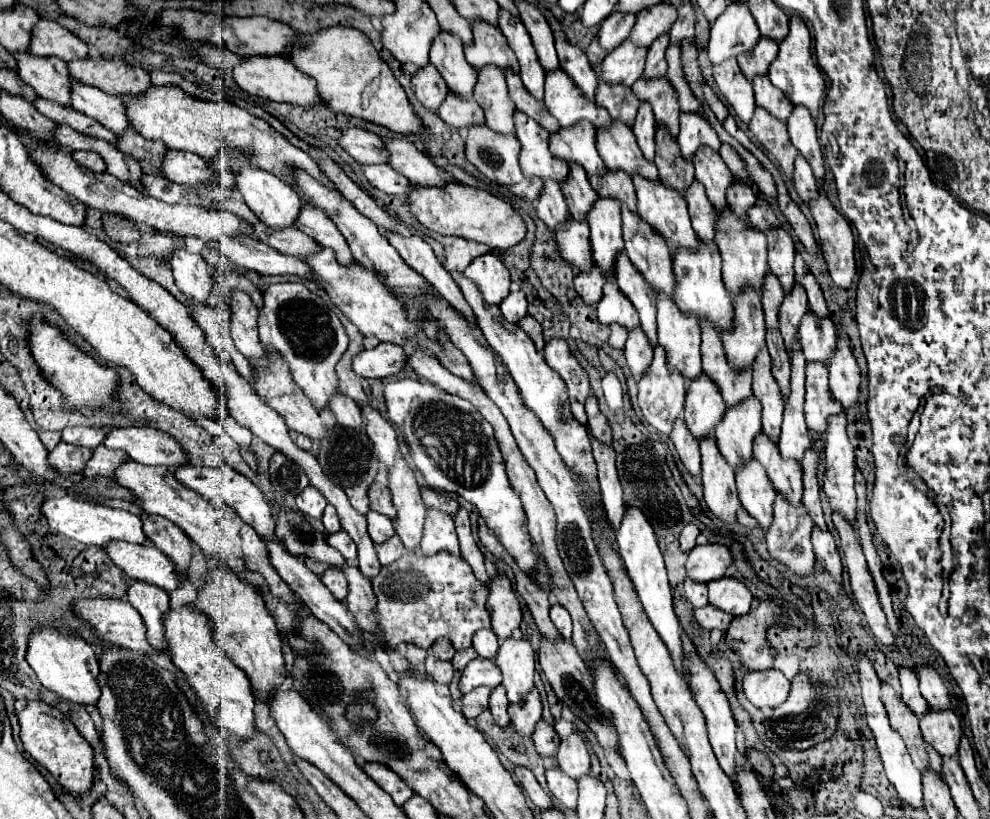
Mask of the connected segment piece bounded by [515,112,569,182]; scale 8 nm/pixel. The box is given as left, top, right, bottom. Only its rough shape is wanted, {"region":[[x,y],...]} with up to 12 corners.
{"region":[[515,112],[527,178],[557,182],[569,164],[551,156],[549,132]]}

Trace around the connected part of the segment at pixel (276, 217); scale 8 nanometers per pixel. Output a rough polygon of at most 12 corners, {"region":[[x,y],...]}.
{"region":[[235,172],[245,204],[271,228],[295,224],[301,200],[277,176]]}

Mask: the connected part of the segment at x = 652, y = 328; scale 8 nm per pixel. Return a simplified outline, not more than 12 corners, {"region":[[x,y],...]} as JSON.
{"region":[[627,254],[615,260],[615,282],[637,308],[657,346],[657,296]]}

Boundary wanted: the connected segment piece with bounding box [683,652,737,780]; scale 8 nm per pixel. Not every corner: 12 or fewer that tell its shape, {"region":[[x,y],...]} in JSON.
{"region":[[685,652],[687,684],[701,708],[709,742],[733,780],[735,718],[715,674]]}

